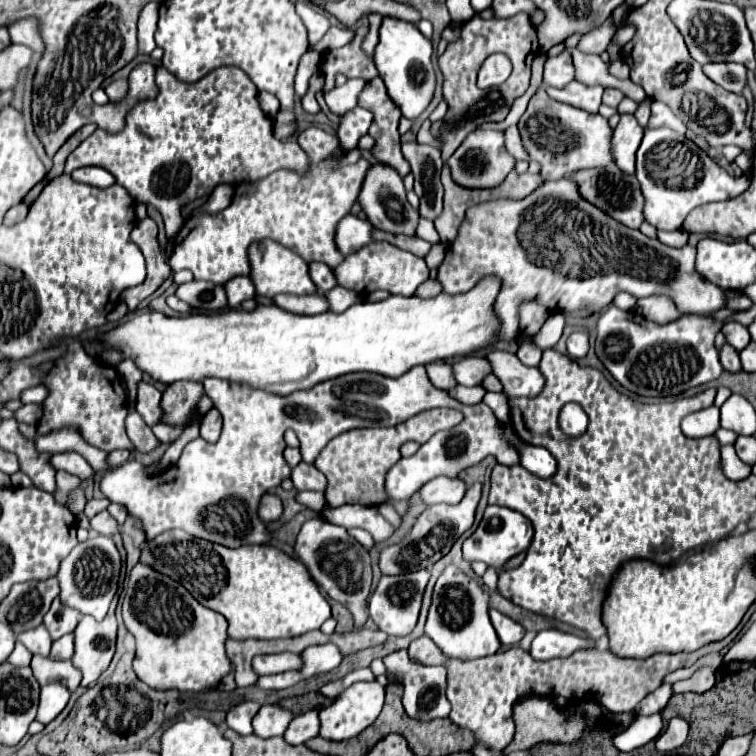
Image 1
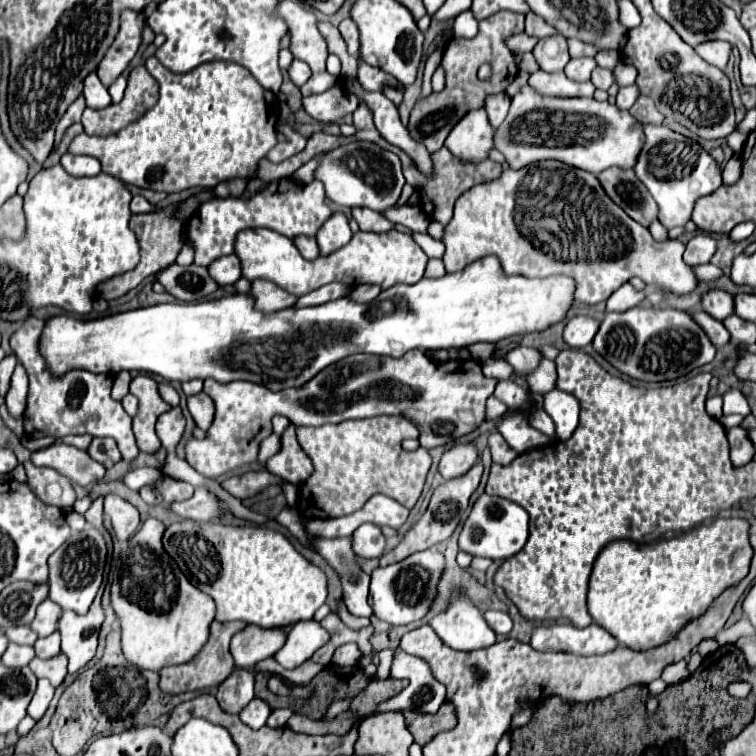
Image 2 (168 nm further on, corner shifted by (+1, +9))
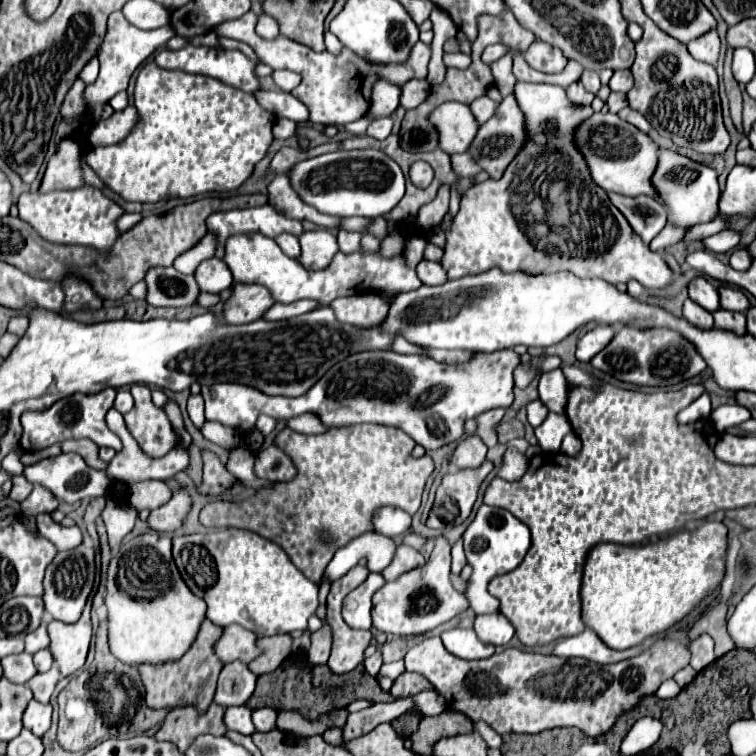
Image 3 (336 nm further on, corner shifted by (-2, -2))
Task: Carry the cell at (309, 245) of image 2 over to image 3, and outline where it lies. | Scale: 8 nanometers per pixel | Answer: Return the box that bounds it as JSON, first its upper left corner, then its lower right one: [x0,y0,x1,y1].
[275,234,301,258]

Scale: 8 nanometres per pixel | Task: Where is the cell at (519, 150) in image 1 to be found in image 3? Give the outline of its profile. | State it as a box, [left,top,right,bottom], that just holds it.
[471,96,497,124]

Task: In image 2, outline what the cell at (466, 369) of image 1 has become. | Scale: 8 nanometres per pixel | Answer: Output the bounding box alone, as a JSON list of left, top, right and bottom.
[504,345,544,375]

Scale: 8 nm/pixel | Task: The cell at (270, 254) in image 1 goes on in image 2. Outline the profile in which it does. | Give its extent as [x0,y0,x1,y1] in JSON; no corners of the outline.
[234,229,428,295]

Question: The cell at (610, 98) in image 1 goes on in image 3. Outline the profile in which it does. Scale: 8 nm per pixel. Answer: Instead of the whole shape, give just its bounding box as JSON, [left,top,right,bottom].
[581,70,601,94]

